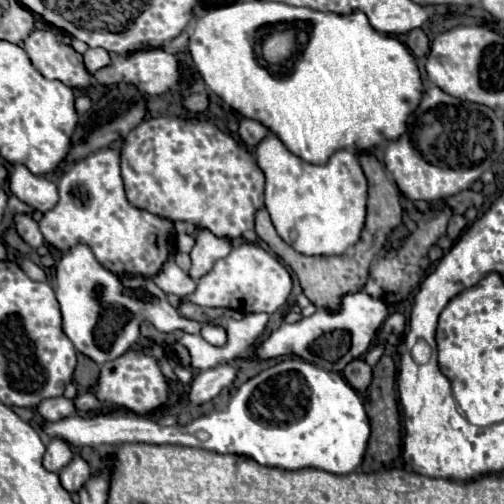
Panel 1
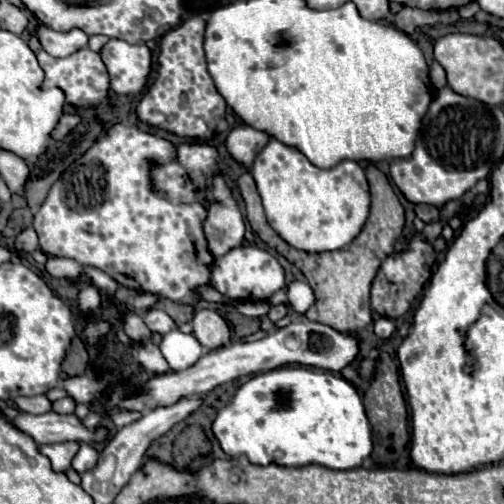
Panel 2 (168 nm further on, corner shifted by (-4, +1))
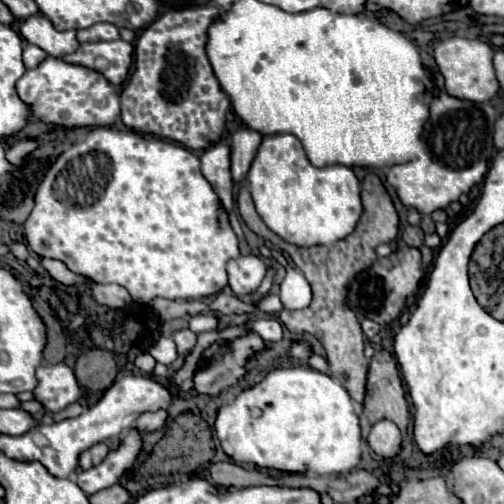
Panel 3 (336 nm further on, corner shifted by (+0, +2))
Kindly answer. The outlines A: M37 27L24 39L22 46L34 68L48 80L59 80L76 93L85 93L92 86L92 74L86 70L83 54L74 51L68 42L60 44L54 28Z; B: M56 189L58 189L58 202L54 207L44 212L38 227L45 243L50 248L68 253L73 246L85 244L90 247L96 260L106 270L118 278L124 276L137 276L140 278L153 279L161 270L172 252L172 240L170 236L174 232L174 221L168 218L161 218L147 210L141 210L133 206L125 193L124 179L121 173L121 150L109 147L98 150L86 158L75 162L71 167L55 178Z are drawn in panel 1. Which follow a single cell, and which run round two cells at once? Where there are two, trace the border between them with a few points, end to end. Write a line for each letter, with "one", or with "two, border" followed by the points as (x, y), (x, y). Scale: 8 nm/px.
A: one
B: one

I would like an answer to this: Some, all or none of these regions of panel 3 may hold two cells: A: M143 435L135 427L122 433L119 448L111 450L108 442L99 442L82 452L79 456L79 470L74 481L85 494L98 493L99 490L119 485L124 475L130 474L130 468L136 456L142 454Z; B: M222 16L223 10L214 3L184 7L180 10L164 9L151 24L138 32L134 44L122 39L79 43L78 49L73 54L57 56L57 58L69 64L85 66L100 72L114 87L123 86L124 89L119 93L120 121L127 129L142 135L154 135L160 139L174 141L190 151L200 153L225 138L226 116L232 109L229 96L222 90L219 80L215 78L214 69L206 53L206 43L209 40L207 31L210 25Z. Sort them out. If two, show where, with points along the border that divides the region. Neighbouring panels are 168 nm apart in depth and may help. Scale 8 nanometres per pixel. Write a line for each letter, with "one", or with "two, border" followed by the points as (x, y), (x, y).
A: two, border (111, 450), (99, 463), (79, 470)
B: two, border (134, 44), (132, 64), (124, 85)

